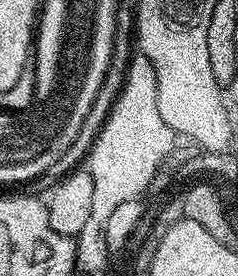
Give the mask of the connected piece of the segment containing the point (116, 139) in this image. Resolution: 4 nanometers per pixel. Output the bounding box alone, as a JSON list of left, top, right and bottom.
[88,55,170,189]

